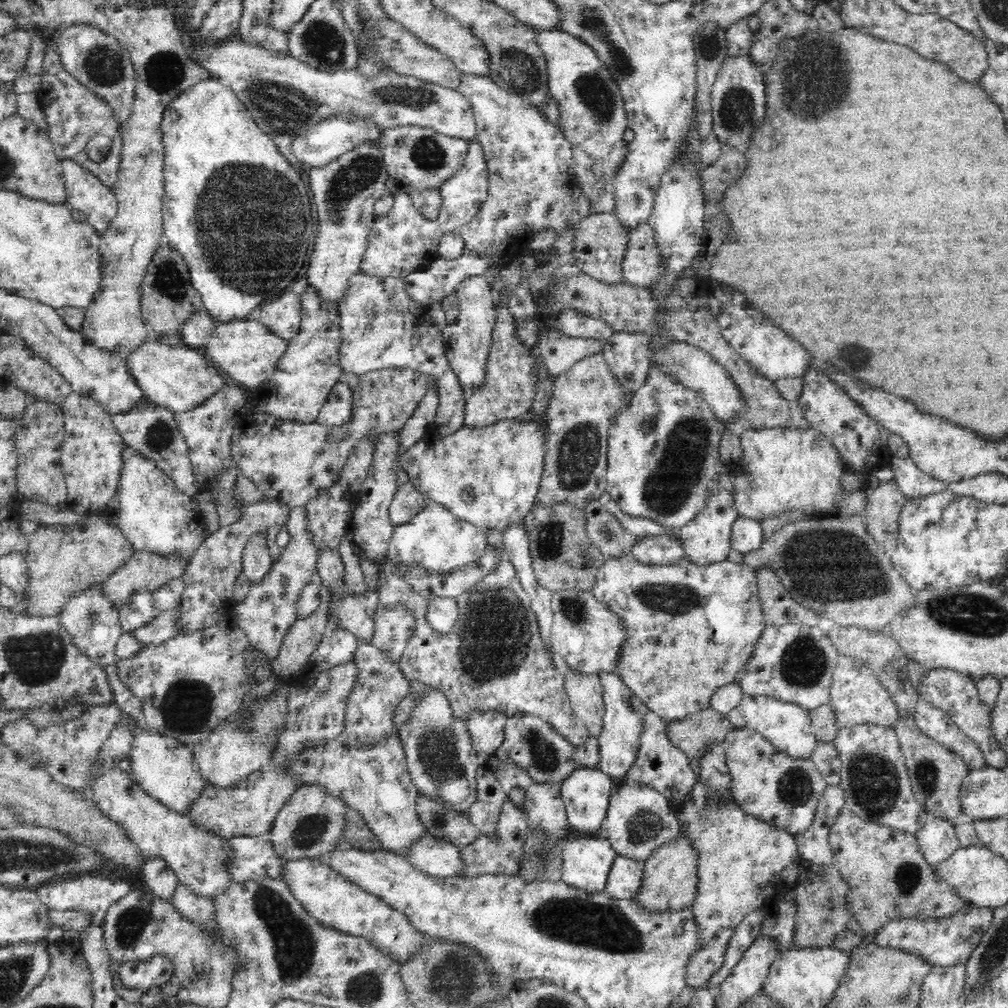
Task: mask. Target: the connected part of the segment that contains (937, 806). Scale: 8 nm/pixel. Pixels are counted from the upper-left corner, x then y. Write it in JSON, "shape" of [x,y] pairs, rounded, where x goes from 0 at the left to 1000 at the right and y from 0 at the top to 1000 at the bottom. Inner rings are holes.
{"shape":[[[907,707],[893,709],[888,714],[887,720],[899,753],[909,793],[921,804],[924,811],[936,810],[945,814],[954,807],[950,788],[954,774],[962,766],[960,760],[951,748],[939,744],[935,737],[917,727],[909,719]]]}

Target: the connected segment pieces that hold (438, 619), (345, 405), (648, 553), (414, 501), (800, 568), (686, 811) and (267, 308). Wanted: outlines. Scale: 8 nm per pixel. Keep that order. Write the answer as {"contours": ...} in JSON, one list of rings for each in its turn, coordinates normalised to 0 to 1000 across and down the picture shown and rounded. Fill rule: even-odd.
{"contours":[[[[434,591],[425,597],[423,609],[431,625],[443,629],[450,623],[456,611],[453,591]]],[[[338,375],[317,406],[313,420],[325,425],[348,421],[352,417],[350,402],[351,388],[347,385],[347,380]]],[[[662,532],[653,534],[635,534],[627,544],[627,549],[639,561],[655,561],[663,563],[680,556],[680,546],[675,536],[667,536]]],[[[407,477],[396,482],[387,502],[387,514],[391,522],[407,518],[413,510],[421,506],[423,496],[424,493],[415,488]]],[[[831,513],[799,514],[780,517],[775,520],[746,548],[737,549],[738,560],[752,564],[764,564],[779,581],[779,585],[794,599],[813,607],[821,618],[851,620],[861,624],[878,625],[881,616],[904,598],[906,584],[899,574],[889,566],[884,552],[877,541],[869,536],[860,521],[850,514],[841,516]]],[[[692,778],[686,793],[673,798],[674,804],[674,830],[685,835],[691,851],[691,884],[686,900],[688,907],[688,915],[691,921],[693,937],[688,944],[684,946],[680,954],[680,976],[685,982],[698,981],[706,968],[710,968],[716,958],[720,956],[720,944],[724,940],[726,929],[729,929],[736,913],[746,903],[757,900],[760,894],[760,882],[766,881],[774,873],[775,863],[786,856],[788,848],[792,845],[789,829],[756,814],[751,810],[737,806],[731,799],[725,799],[712,809],[700,807],[700,783]]],[[[282,290],[276,297],[260,303],[258,319],[274,333],[289,336],[297,331],[300,306],[298,294]]]]}

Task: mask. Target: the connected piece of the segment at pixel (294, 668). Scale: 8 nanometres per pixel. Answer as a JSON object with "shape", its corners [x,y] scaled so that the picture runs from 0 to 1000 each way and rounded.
{"shape":[[[321,592],[316,604],[310,611],[296,613],[289,625],[286,625],[276,651],[270,655],[272,667],[283,676],[300,667],[323,629],[326,617],[324,601],[325,594]]]}

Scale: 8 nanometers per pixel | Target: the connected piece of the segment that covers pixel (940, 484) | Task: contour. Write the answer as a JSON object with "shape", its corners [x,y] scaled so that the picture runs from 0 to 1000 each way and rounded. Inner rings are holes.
{"shape":[[[886,451],[882,458],[882,463],[889,471],[895,487],[901,489],[904,493],[921,492],[940,487],[940,484],[942,484],[942,479],[928,475],[913,466],[902,452],[897,454]]]}

